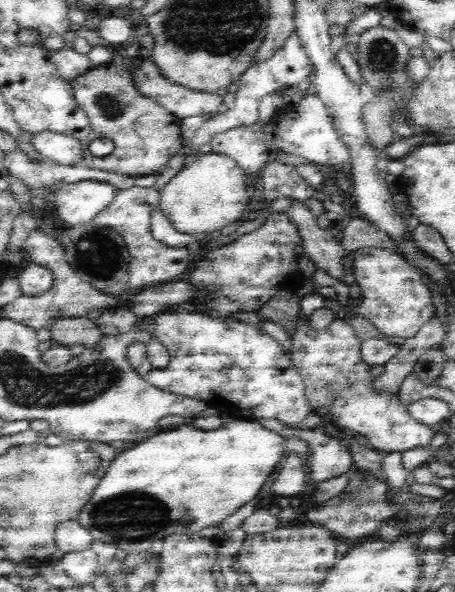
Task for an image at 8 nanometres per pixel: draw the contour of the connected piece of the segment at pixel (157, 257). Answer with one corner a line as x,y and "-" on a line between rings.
137,185
120,190
113,202
105,210
102,210
90,222
94,226
108,228
116,232
124,240
131,263
127,282
127,295
135,296
147,288
173,282
185,276
191,256
186,248
167,248
155,240
151,230
151,216
158,208
160,192
152,187
143,188

